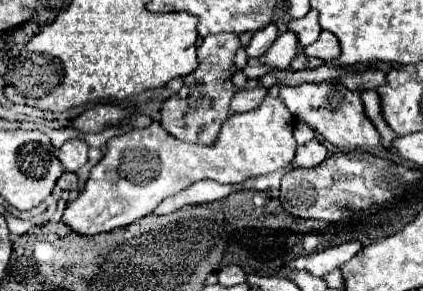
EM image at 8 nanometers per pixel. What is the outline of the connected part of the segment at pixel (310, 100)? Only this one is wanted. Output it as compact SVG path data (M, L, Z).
M338 82L298 84L298 86L280 86L280 100L300 122L306 122L314 132L320 132L324 140L328 140L330 144L338 146L344 152L380 146L380 136L364 114L360 92L352 92Z

